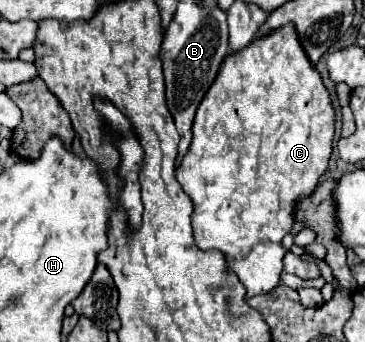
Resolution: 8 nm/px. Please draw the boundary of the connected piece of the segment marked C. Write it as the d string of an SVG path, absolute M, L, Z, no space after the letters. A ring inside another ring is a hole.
M280 27L278 31L274 31L274 35L268 35L266 39L258 39L258 43L252 41L242 51L228 55L228 59L222 63L222 71L218 71L218 79L212 83L210 91L204 95L196 111L192 133L194 137L192 137L190 149L184 155L180 167L176 169L176 179L182 185L182 191L192 199L192 205L194 205L194 213L192 213L194 241L200 249L218 249L220 253L224 253L228 269L238 275L240 283L248 291L248 297L268 293L280 283L280 273L284 269L282 259L286 255L286 249L282 247L282 237L294 225L294 211L296 211L298 201L312 195L312 191L318 185L320 175L328 169L328 159L332 153L332 137L334 137L334 109L330 105L330 93L324 87L314 65L306 59L306 55L302 55L302 47L298 47L298 39L294 39L294 27Z

